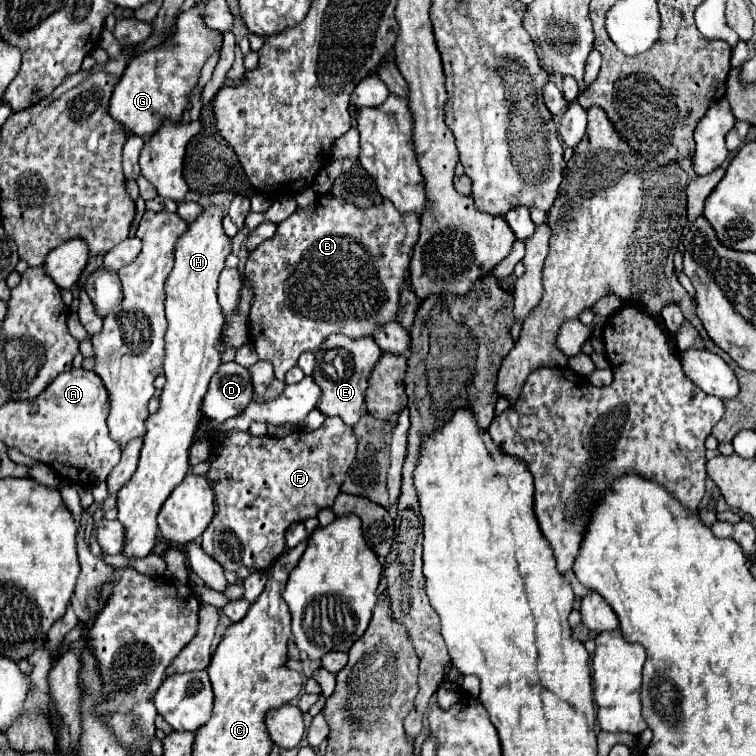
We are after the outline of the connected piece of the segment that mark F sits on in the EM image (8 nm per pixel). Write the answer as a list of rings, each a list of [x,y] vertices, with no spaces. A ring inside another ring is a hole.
[[[332,416],[332,418],[326,418],[326,422],[314,430],[314,432],[306,432],[306,430],[296,430],[284,438],[274,438],[274,436],[262,436],[262,438],[256,438],[256,436],[250,436],[248,432],[232,432],[224,438],[222,446],[216,448],[216,458],[208,470],[208,480],[212,484],[212,490],[214,490],[214,496],[216,496],[216,514],[214,514],[214,520],[210,522],[210,526],[204,530],[202,534],[202,548],[208,556],[212,556],[224,570],[238,570],[240,566],[246,566],[246,568],[252,568],[252,570],[268,570],[272,566],[272,562],[276,560],[276,556],[280,556],[284,550],[286,550],[286,530],[290,524],[294,522],[302,522],[310,516],[318,516],[318,512],[322,508],[330,508],[336,500],[336,496],[340,494],[340,486],[342,482],[346,480],[346,472],[350,470],[354,458],[356,458],[356,452],[358,452],[358,440],[356,440],[356,434],[350,426],[346,426],[340,416]]]

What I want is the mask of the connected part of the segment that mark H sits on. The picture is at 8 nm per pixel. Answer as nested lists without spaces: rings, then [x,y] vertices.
[[[214,206],[204,208],[176,244],[174,268],[166,280],[166,384],[160,394],[158,412],[150,414],[146,420],[138,470],[130,478],[130,484],[118,492],[118,520],[126,528],[126,556],[142,558],[150,554],[158,532],[156,516],[172,490],[190,472],[188,452],[194,444],[198,424],[204,418],[202,400],[210,378],[222,364],[224,348],[220,340],[224,336],[226,318],[218,304],[216,286],[230,250],[230,238],[222,228],[222,210]]]

